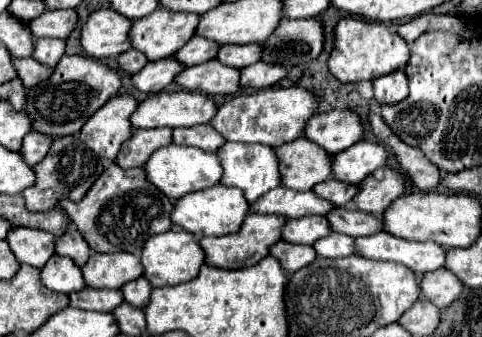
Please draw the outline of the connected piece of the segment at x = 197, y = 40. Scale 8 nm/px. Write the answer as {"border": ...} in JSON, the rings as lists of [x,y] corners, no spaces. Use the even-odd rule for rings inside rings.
{"border":[[[193,36],[175,54],[175,60],[179,60],[179,64],[183,64],[183,66],[195,66],[195,64],[203,64],[203,62],[215,58],[217,50],[219,50],[219,44],[215,44],[207,38],[201,38],[201,36]]]}

